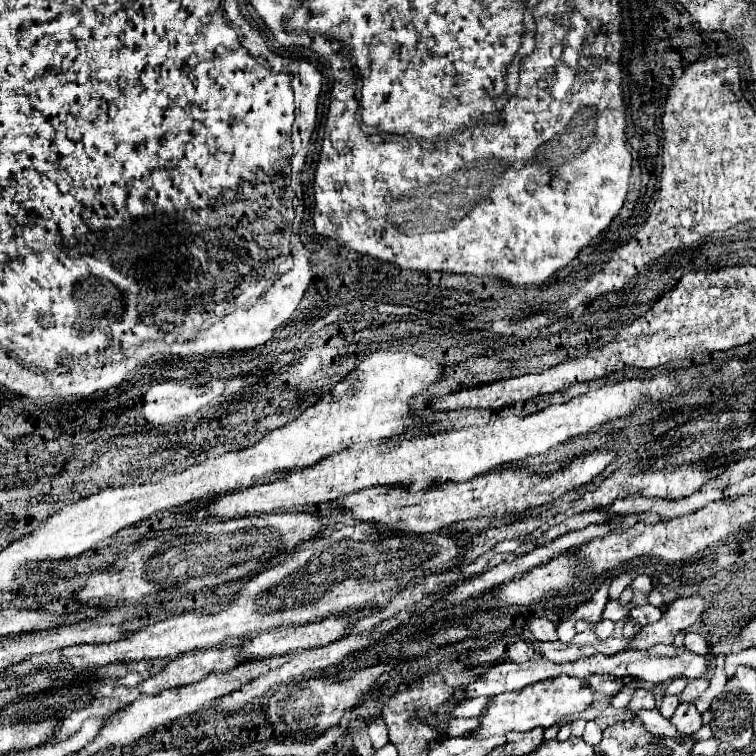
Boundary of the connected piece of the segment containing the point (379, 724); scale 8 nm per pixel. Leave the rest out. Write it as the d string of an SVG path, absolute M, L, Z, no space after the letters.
M376 718L376 722L370 724L368 732L370 732L370 740L372 740L372 744L374 744L376 750L388 744L388 728L386 728L386 724L384 724L382 718Z

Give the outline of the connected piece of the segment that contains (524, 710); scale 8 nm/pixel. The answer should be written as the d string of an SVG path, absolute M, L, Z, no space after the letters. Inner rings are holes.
M562 674L562 676L556 676L556 678L540 680L540 682L524 686L518 692L506 692L506 694L494 696L480 716L480 726L466 736L488 738L488 736L494 736L494 734L504 736L510 730L526 732L526 730L532 730L536 726L550 728L552 724L562 722L562 718L572 716L576 712L582 712L584 708L588 708L592 704L592 700L594 700L594 692L590 688L584 688L580 678L572 678L572 676Z

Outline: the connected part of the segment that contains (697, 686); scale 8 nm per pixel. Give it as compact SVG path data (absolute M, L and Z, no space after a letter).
M700 678L700 680L688 680L686 688L682 690L682 694L678 696L680 702L694 702L708 686L708 680L706 678Z

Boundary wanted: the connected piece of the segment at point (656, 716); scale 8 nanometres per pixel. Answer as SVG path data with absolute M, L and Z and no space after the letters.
M656 708L652 710L638 710L636 716L642 720L642 724L646 726L646 730L654 736L672 736L672 738L684 738L682 734L676 732L676 728L660 716L660 712Z

